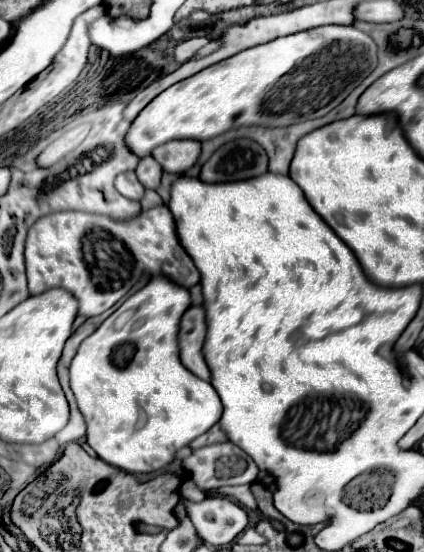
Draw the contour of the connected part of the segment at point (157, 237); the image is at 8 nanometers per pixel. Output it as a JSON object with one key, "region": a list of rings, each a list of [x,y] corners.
{"region":[[[167,205],[143,209],[139,215],[125,221],[87,211],[49,213],[33,223],[27,233],[25,265],[31,295],[53,287],[67,289],[79,301],[81,315],[85,317],[99,315],[113,307],[143,273],[153,277],[163,275],[187,289],[199,283],[199,271],[179,245],[175,221]]]}

